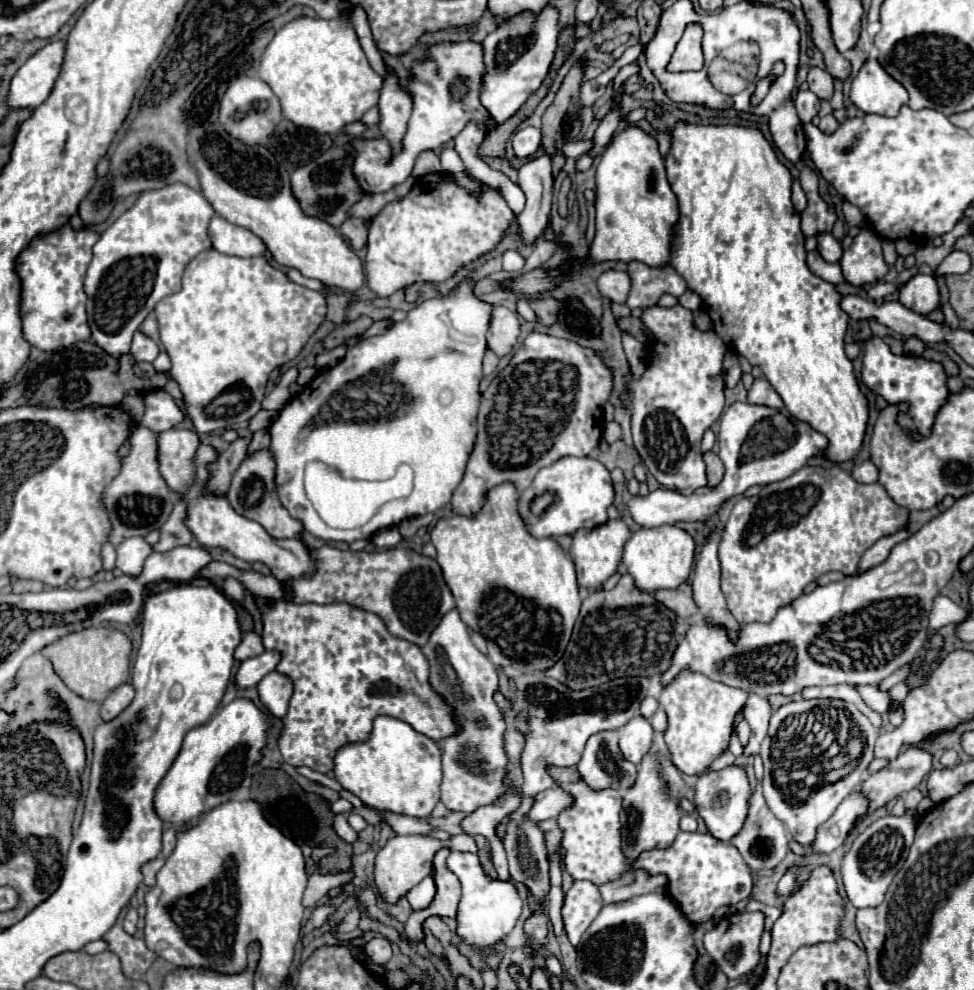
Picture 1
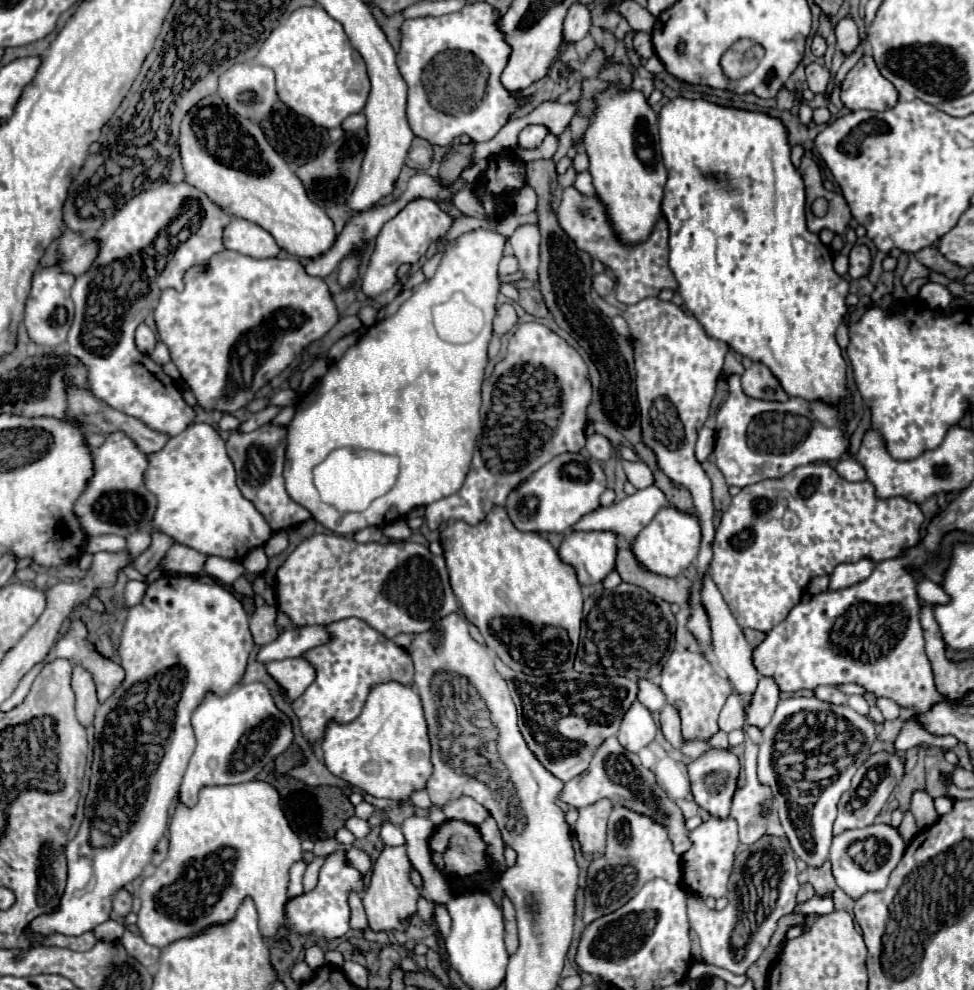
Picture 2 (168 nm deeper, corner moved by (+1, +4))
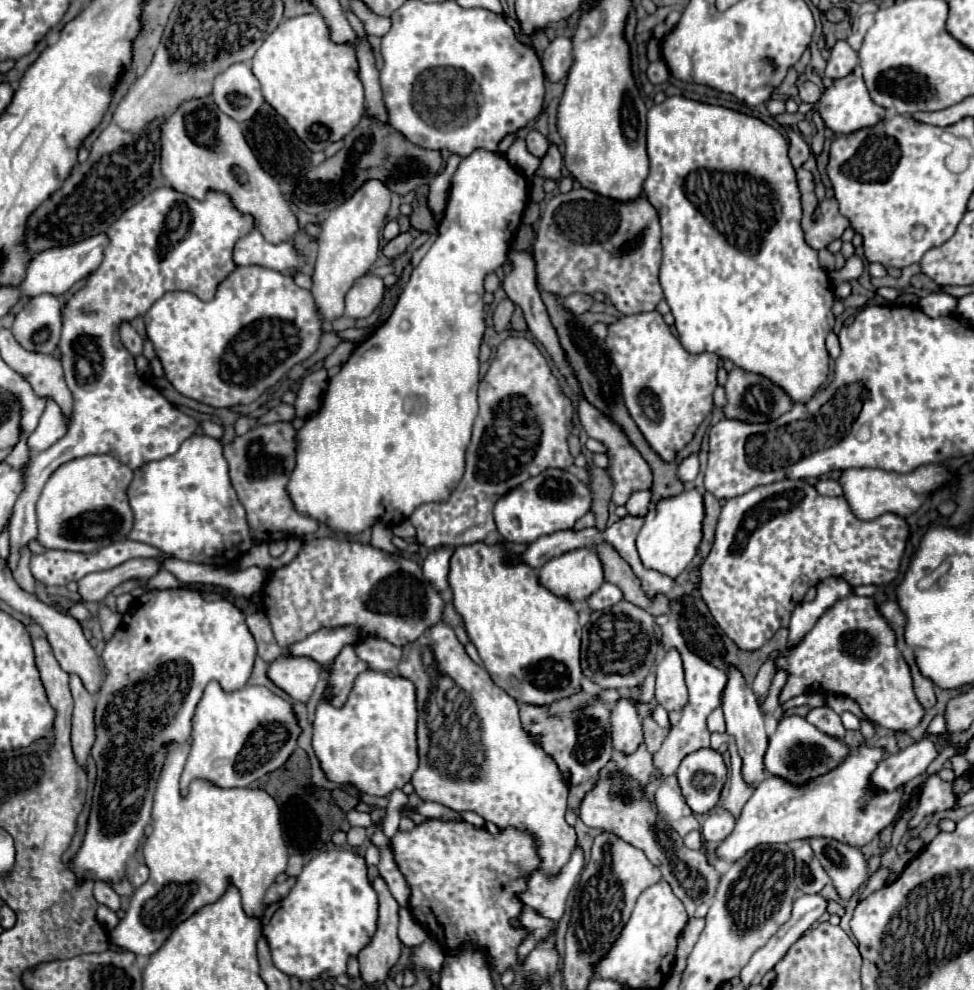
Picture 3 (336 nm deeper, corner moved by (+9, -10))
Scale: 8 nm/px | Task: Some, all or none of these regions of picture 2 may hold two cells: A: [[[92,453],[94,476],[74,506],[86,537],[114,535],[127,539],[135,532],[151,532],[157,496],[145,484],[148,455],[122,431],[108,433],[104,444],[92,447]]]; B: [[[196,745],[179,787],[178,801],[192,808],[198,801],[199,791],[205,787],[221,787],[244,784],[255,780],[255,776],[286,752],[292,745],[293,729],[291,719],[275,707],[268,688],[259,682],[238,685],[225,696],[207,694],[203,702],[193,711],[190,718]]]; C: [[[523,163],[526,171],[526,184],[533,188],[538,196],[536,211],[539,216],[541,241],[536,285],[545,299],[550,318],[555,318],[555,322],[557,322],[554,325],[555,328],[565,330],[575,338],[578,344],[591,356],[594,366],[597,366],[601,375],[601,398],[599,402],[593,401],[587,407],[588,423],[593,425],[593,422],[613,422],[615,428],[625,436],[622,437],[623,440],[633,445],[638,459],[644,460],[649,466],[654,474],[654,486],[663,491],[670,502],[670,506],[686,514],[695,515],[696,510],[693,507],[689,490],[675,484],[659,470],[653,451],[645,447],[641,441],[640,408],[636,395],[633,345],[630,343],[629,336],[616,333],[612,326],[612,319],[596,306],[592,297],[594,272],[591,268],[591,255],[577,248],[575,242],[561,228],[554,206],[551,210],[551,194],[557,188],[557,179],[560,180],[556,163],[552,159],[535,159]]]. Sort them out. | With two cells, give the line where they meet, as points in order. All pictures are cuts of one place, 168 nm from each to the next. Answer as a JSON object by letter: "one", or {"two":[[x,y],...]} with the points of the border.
{"A":"one","B":"one","C":"one"}

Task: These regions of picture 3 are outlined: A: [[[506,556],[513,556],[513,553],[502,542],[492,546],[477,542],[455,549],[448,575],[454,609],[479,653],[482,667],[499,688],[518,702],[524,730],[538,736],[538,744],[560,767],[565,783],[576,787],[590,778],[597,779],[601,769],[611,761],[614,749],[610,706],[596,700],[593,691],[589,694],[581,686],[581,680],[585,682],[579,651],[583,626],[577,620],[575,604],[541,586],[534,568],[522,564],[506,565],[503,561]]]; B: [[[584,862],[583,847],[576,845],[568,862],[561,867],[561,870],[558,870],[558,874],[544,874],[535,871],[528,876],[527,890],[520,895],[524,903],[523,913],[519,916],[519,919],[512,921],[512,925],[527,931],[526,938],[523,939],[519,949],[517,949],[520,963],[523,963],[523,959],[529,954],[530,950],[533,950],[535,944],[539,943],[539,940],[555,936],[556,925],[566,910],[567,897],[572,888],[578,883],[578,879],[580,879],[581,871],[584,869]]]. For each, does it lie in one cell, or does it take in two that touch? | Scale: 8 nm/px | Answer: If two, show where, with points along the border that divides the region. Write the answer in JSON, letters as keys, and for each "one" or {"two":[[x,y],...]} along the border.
{"A":{"two":[[583,689],[560,700],[543,705],[518,703]]},"B":{"two":[[524,905],[532,907],[541,916],[546,917],[555,925]]}}

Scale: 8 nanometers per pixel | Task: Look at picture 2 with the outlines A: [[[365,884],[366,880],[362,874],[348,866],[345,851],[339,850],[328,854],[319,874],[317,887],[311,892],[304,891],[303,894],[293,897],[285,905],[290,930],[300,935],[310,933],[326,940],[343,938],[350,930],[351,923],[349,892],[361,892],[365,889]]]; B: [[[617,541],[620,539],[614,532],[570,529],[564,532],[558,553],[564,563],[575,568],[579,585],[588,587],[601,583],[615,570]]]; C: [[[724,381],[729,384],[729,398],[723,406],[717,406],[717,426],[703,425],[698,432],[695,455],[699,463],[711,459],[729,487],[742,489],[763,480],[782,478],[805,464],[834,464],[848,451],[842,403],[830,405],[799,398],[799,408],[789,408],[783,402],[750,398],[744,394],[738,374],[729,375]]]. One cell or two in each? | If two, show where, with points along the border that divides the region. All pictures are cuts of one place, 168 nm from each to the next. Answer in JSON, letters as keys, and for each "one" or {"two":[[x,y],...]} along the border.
{"A":"one","B":"one","C":{"two":[[714,427],[715,441],[710,455],[711,458]]}}

